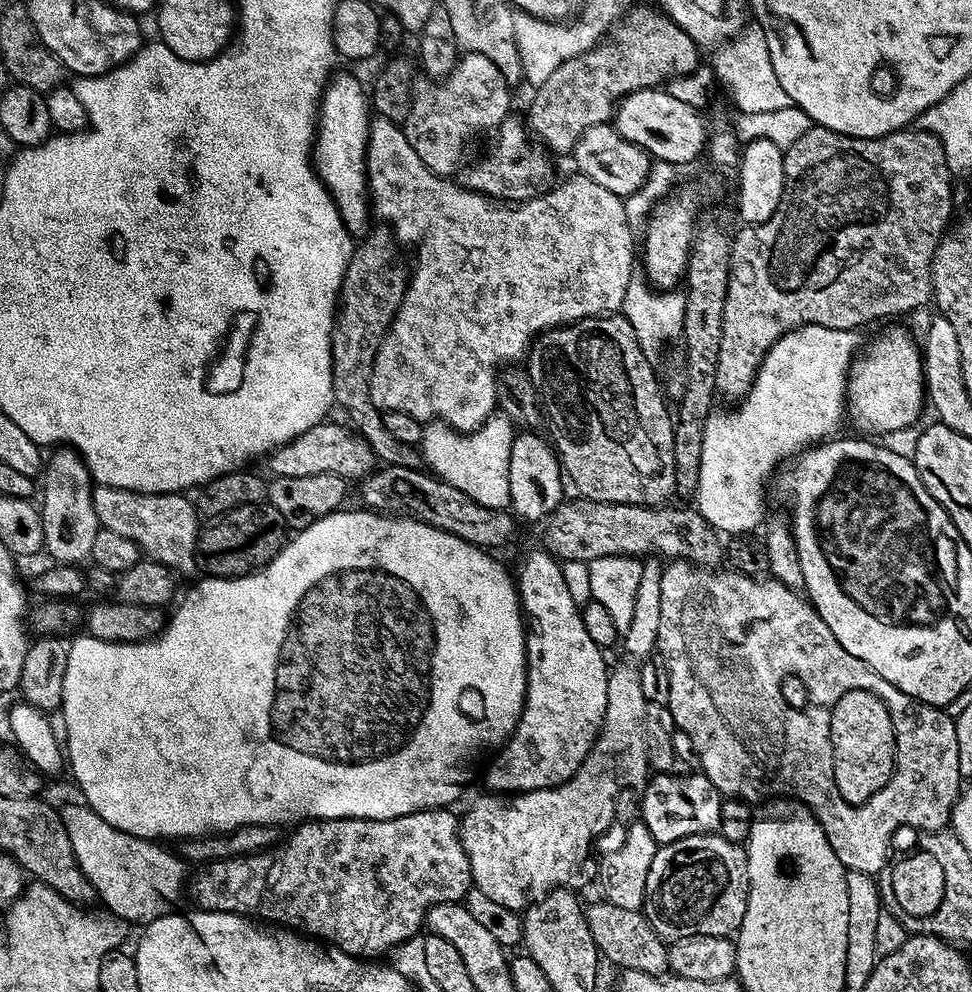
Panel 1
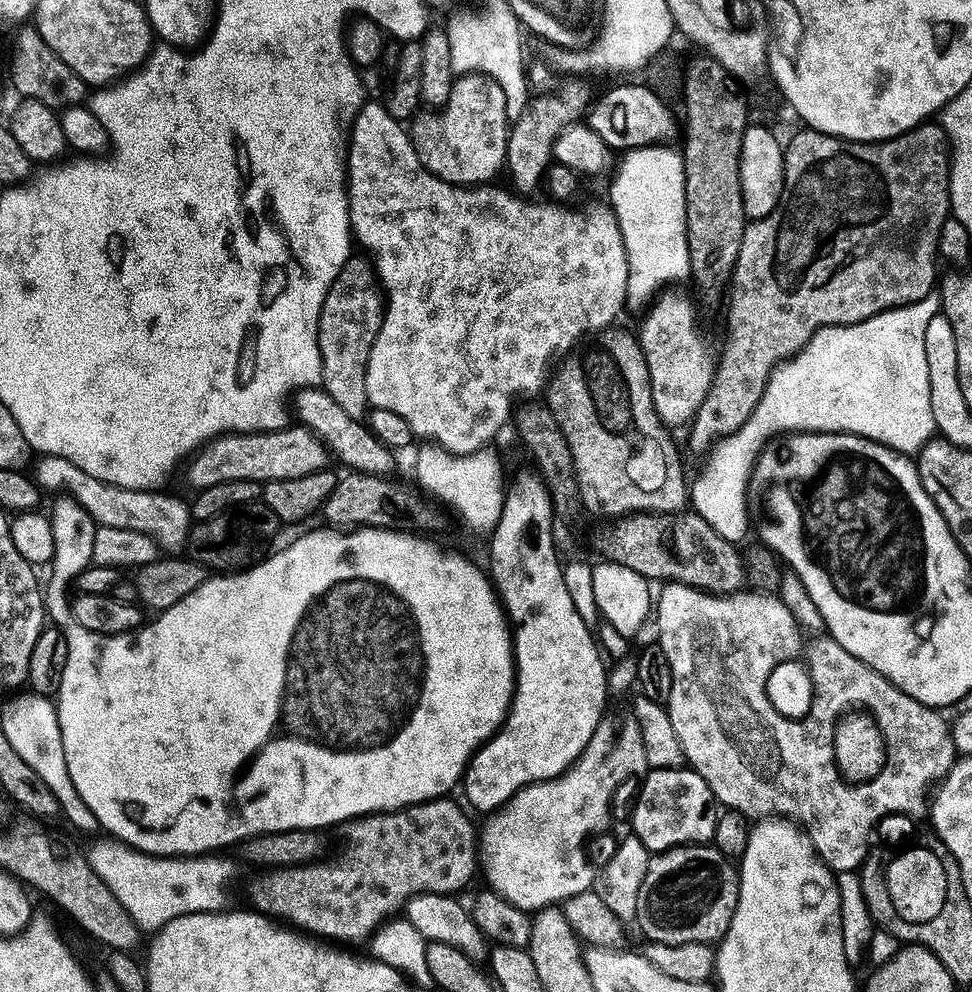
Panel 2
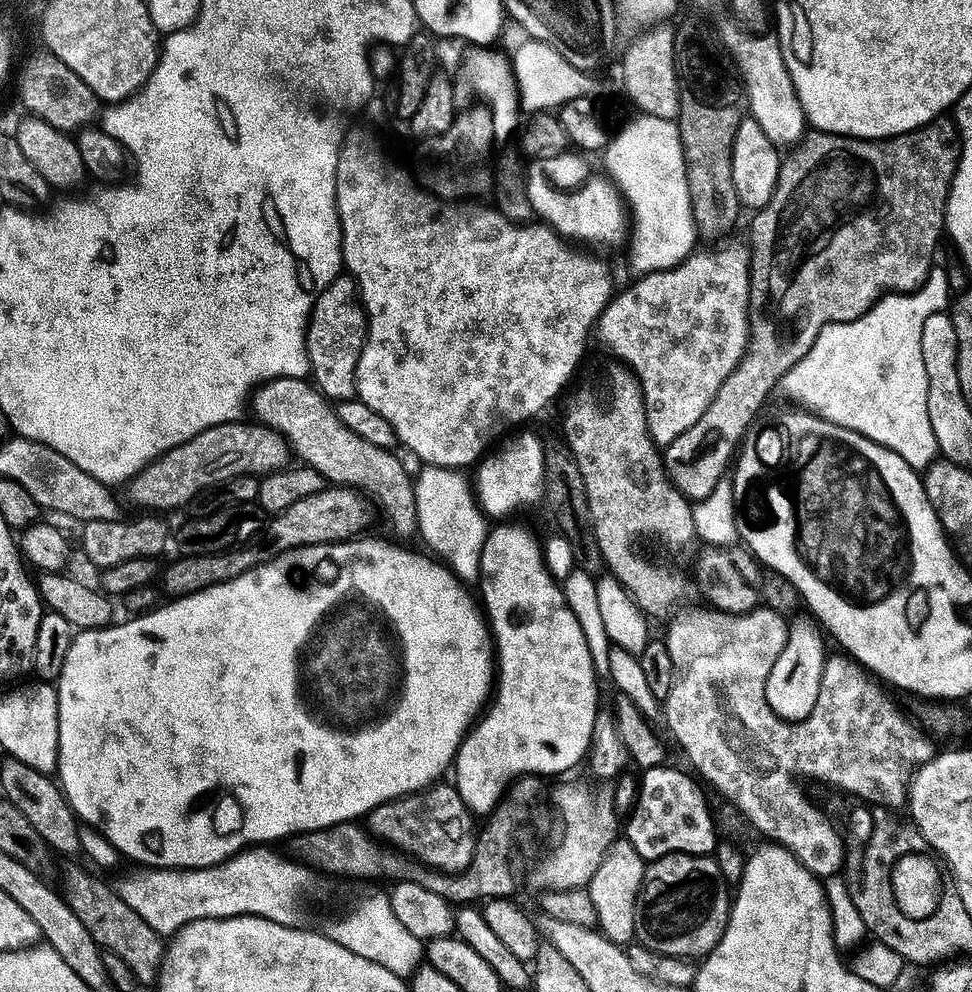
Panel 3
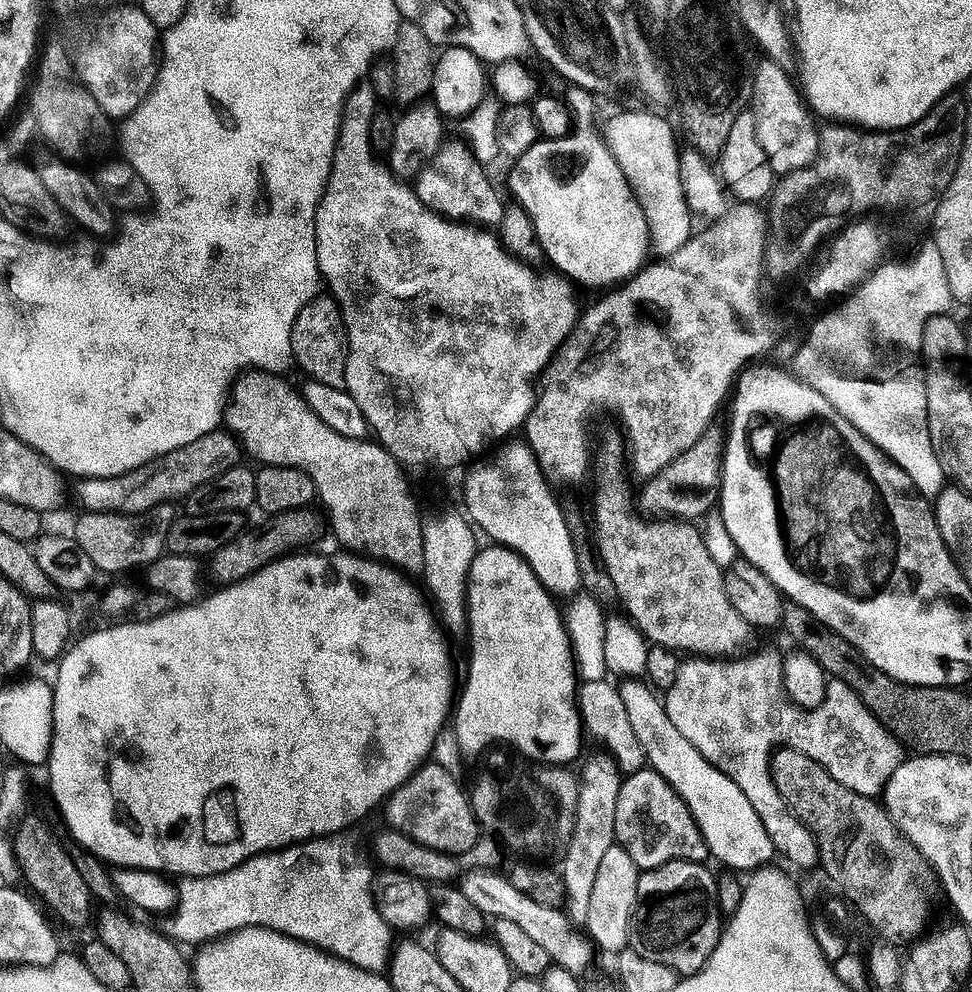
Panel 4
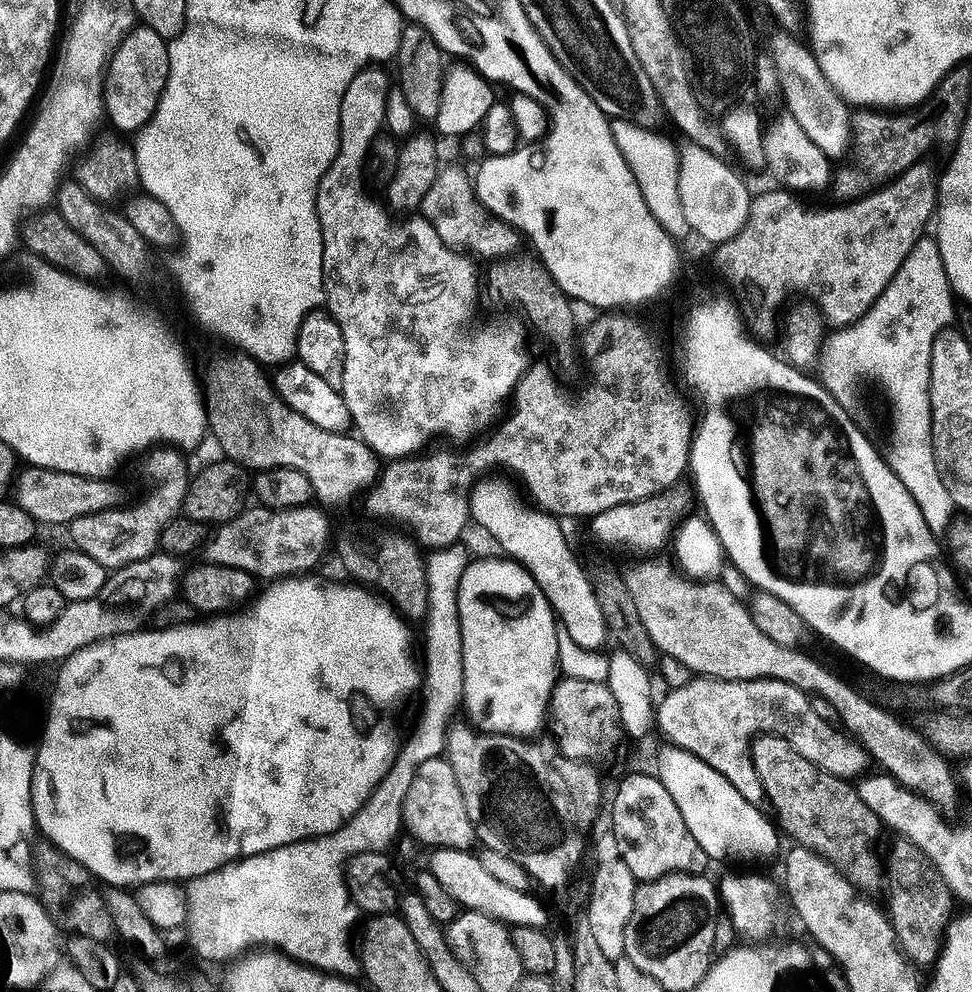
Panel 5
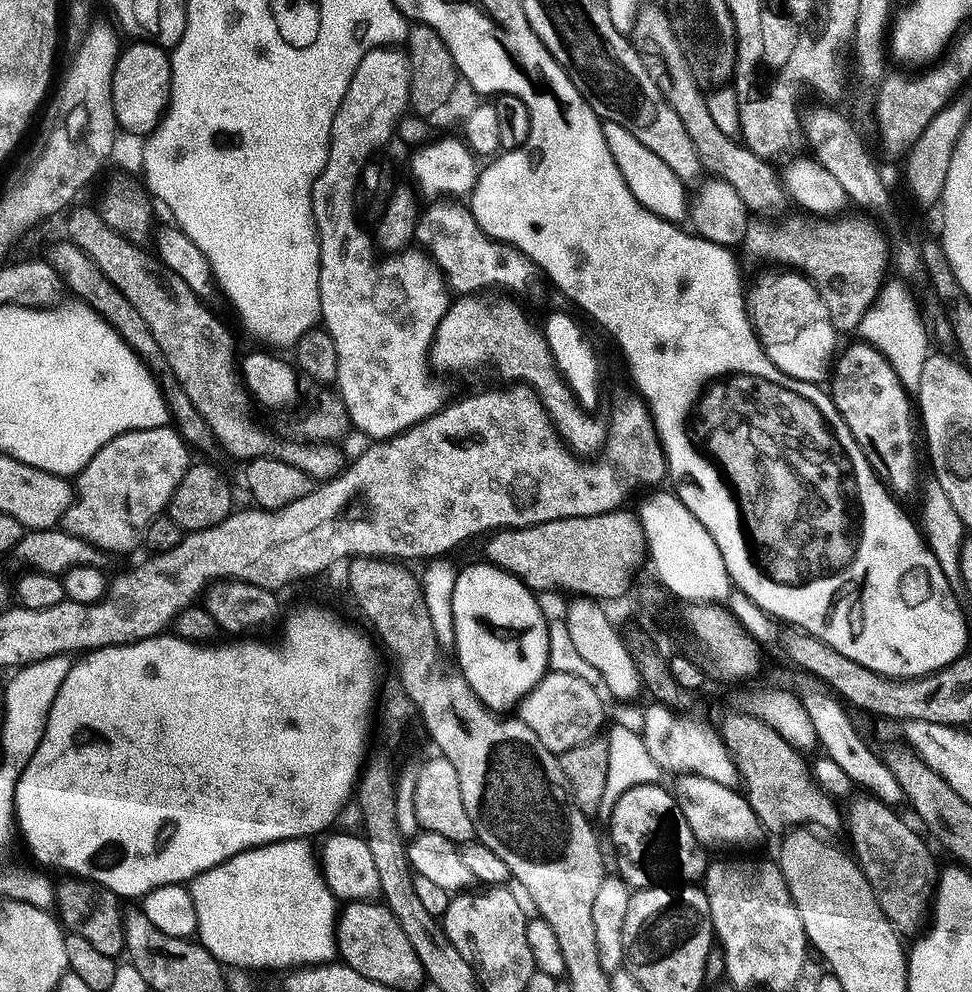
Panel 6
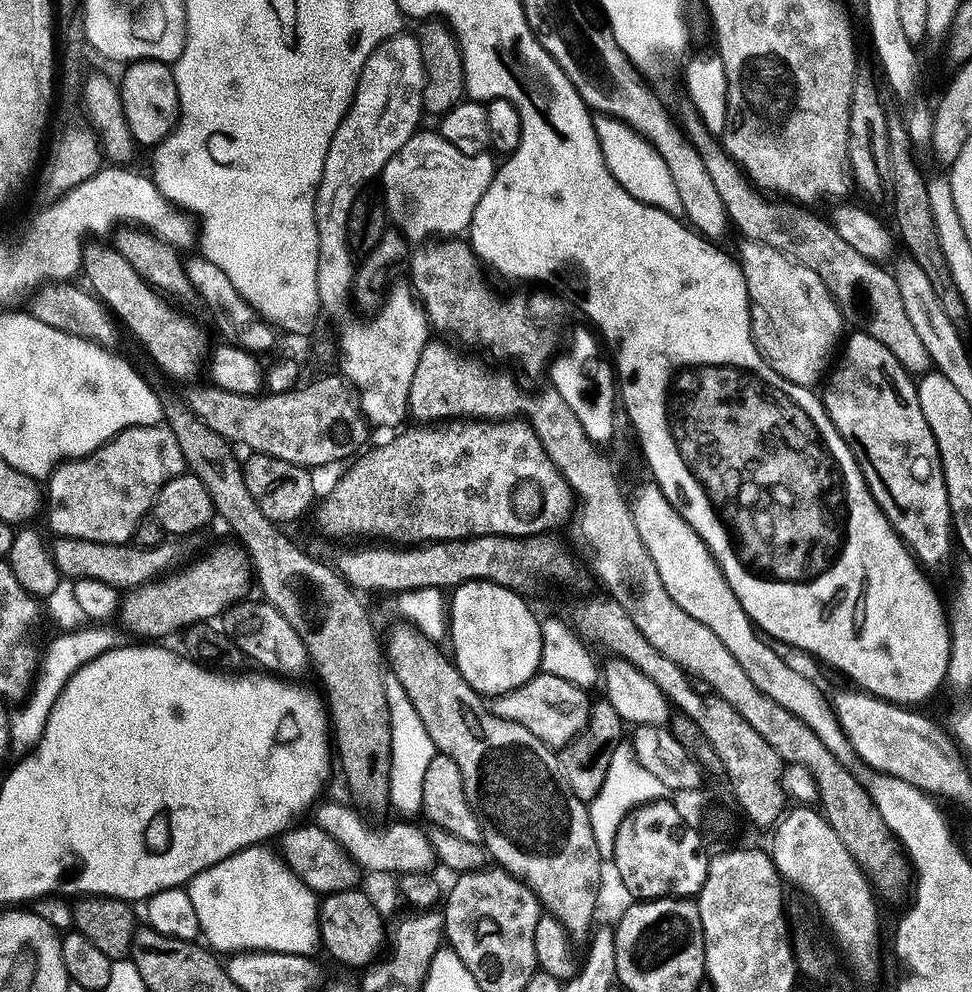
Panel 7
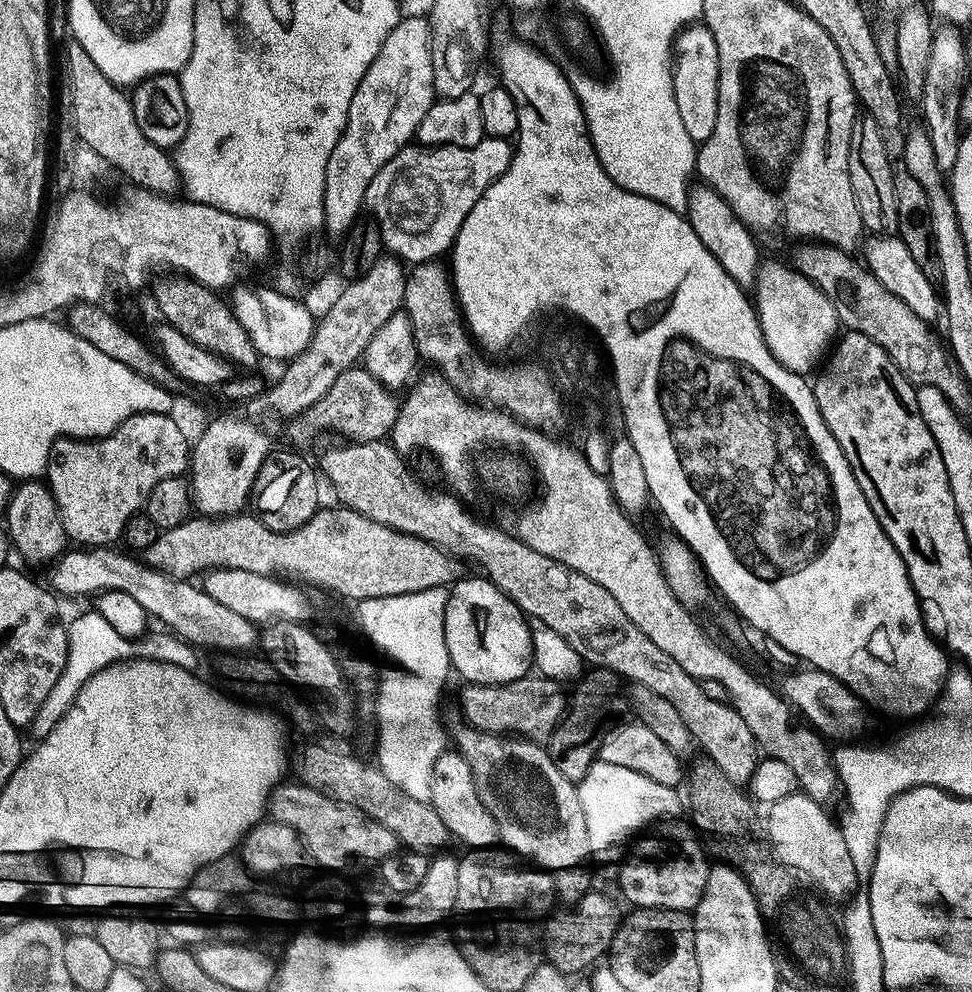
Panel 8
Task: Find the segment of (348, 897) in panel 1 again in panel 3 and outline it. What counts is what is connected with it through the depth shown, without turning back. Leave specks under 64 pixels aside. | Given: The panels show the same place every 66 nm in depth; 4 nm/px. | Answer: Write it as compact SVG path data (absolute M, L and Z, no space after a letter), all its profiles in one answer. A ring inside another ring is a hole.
M437 782L423 792L378 806L368 813L366 828L377 841L385 840L388 843L385 845L435 871L461 873L474 862L478 820L466 802L462 802L455 786L448 782Z

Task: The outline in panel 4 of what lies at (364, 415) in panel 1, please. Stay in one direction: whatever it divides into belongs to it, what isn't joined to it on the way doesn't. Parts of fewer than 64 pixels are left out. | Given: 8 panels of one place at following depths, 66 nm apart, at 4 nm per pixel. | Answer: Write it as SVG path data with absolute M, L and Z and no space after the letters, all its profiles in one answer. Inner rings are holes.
M321 294L310 301L298 314L298 322L294 322L292 335L292 359L305 372L309 381L324 383L326 386L343 389L346 385L346 366L348 365L348 329L344 326L344 315L340 312L340 303L331 295Z

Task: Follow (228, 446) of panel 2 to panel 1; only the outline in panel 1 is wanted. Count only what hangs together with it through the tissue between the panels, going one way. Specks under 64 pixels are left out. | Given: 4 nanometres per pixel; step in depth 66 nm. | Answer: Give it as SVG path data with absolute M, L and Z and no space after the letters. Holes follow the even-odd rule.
M343 423L319 424L314 430L299 436L286 447L279 448L272 453L267 461L273 477L282 478L314 478L314 474L338 474L349 482L363 482L377 471L378 461L372 447L364 441L363 436L357 434L351 427Z

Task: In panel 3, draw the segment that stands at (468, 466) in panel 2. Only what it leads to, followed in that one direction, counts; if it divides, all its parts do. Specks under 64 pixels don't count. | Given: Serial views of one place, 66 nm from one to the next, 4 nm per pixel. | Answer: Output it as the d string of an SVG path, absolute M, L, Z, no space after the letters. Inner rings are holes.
M424 466L419 469L418 475L415 477L416 485L416 522L418 525L419 539L424 539L424 544L429 553L435 559L443 562L447 567L452 569L452 573L462 582L479 581L480 579L480 563L482 562L482 550L488 541L488 533L490 531L490 520L488 516L481 511L480 505L477 503L477 495L473 485L470 483L463 471L453 470L450 468L433 468Z

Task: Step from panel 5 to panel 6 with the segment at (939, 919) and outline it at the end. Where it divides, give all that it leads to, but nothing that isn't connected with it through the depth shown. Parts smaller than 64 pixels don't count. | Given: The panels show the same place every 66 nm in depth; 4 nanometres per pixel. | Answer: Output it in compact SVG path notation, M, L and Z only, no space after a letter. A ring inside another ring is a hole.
M863 795L846 810L846 830L850 832L855 859L870 882L882 912L897 932L904 936L917 935L927 923L932 908L932 899L939 883L940 865L929 846L895 813L897 811L891 805L876 797Z

